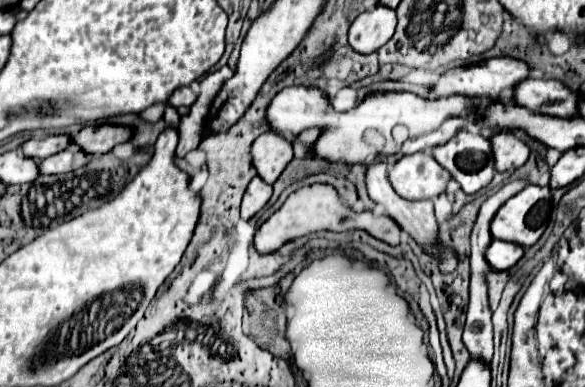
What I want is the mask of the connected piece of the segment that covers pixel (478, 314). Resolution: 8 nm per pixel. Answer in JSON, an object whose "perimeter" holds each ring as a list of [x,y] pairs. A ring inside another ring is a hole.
{"perimeter":[[[511,181],[509,185],[503,185],[495,195],[491,195],[481,205],[479,217],[477,217],[473,233],[471,233],[471,295],[469,295],[469,311],[467,311],[465,331],[463,331],[463,343],[469,349],[471,357],[481,357],[487,363],[493,357],[493,323],[491,323],[491,309],[489,309],[489,297],[487,297],[487,279],[485,279],[485,275],[489,271],[489,263],[485,259],[485,247],[489,247],[489,243],[493,241],[493,235],[489,235],[489,223],[493,221],[493,215],[497,215],[497,211],[501,209],[501,203],[505,203],[505,199],[519,193],[523,187],[525,187],[523,181]]]}

